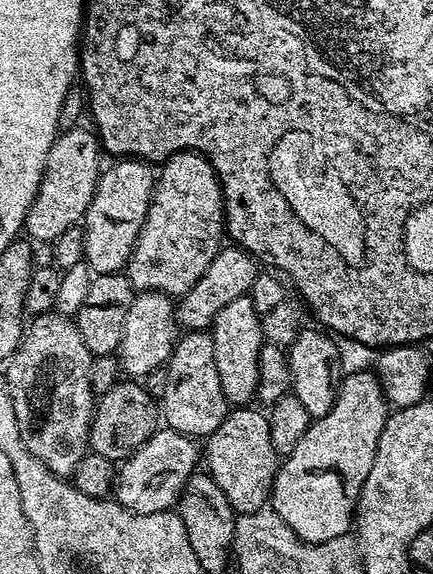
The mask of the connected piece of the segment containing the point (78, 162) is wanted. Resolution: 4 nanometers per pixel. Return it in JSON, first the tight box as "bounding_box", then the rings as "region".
{"bounding_box":[24,126,104,241],"region":[[[79,126],[67,132],[62,132],[54,139],[54,145],[48,150],[46,169],[42,175],[42,181],[38,187],[36,198],[32,202],[32,206],[26,215],[24,225],[25,235],[29,237],[30,240],[53,241],[60,234],[64,234],[64,230],[75,227],[75,225],[85,217],[88,206],[96,194],[98,177],[101,176],[104,171],[104,163],[102,164],[104,149],[97,135],[95,135],[89,127],[87,128],[88,129],[86,129],[85,126]]]}

